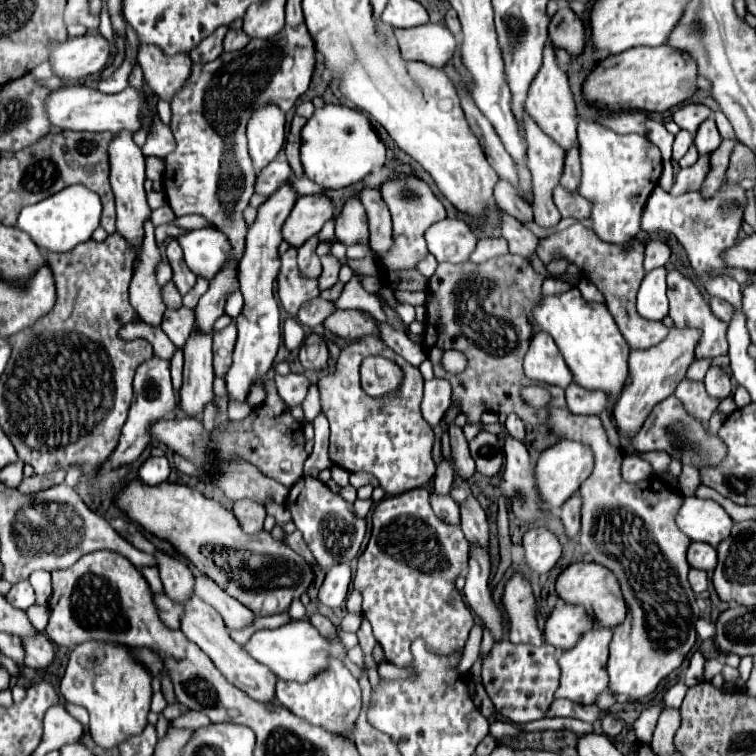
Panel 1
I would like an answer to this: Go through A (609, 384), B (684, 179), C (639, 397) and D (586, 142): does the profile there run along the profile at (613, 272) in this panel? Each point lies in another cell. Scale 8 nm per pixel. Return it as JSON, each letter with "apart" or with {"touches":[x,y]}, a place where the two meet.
{"A":{"touches":[618,327]},"B":"apart","C":{"touches":[652,345]},"D":{"touches":[611,242]}}

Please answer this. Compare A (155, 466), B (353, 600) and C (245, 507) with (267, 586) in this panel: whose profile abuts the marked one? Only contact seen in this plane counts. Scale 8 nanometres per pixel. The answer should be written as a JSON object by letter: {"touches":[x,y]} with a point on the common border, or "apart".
{"A":{"touches":[149,484]},"B":"apart","C":{"touches":[240,524]}}

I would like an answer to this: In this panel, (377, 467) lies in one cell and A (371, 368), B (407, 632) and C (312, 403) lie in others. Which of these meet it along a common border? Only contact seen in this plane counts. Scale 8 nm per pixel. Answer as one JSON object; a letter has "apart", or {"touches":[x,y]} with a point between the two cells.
{"A":{"touches":[386,358]},"B":{"touches":[405,492]},"C":{"touches":[319,395]}}

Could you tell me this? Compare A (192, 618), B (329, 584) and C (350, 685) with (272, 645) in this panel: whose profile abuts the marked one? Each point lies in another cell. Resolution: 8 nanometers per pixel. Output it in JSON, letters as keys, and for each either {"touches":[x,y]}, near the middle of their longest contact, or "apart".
{"A":{"touches":[259,662]},"B":"apart","C":{"touches":[315,674]}}

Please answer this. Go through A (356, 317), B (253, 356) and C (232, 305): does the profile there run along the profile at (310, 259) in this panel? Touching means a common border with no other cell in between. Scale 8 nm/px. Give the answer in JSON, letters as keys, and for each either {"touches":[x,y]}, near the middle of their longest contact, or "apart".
{"A":"apart","B":"apart","C":"apart"}

